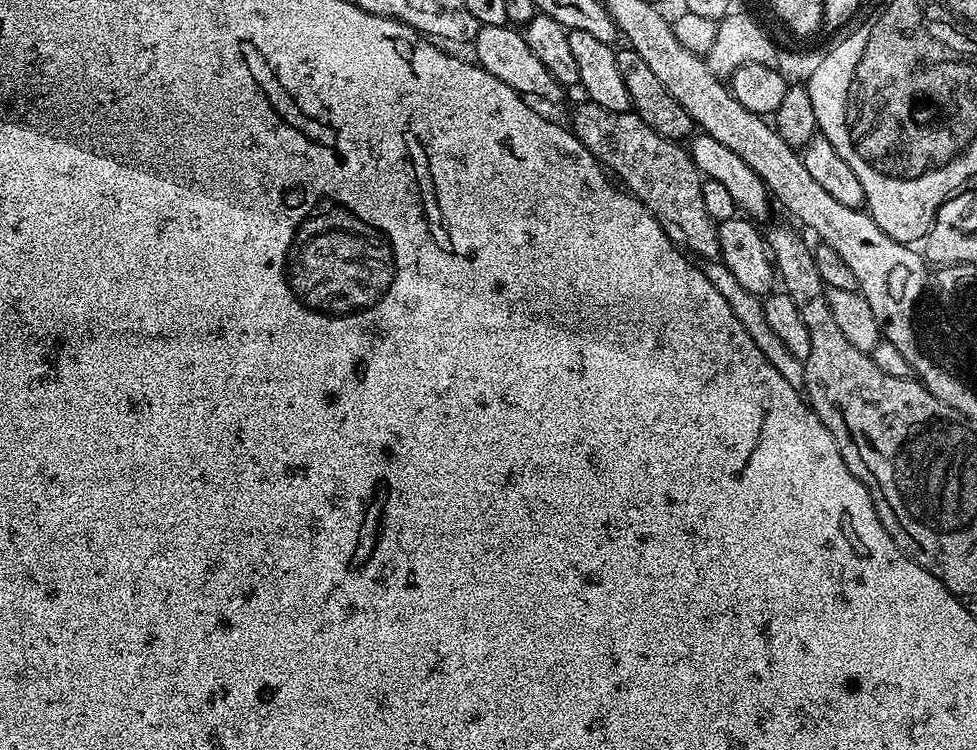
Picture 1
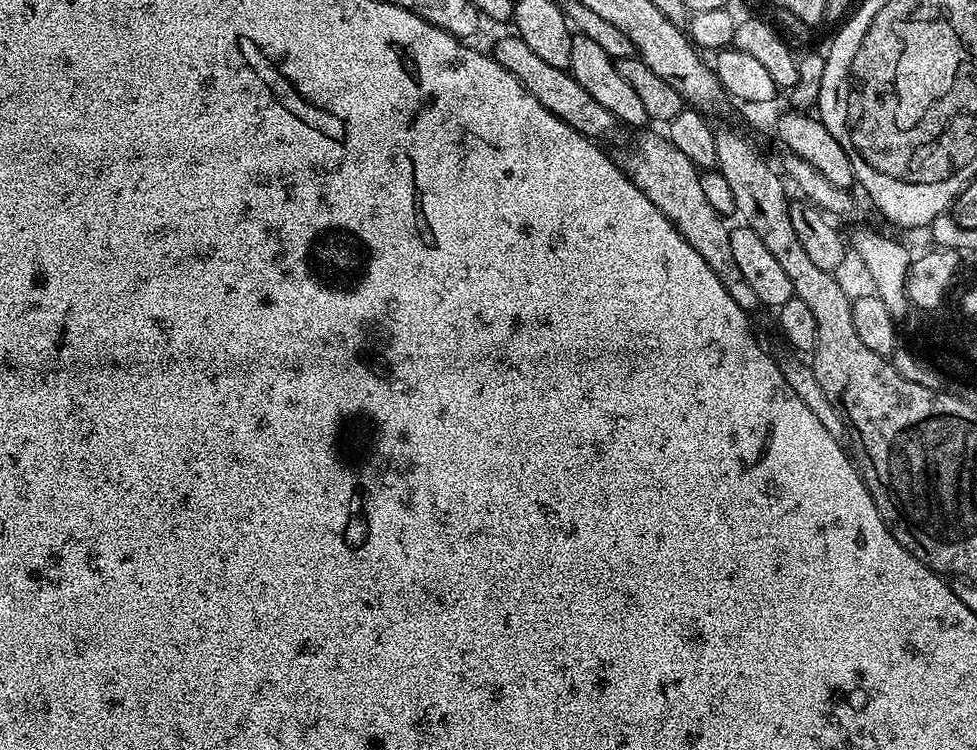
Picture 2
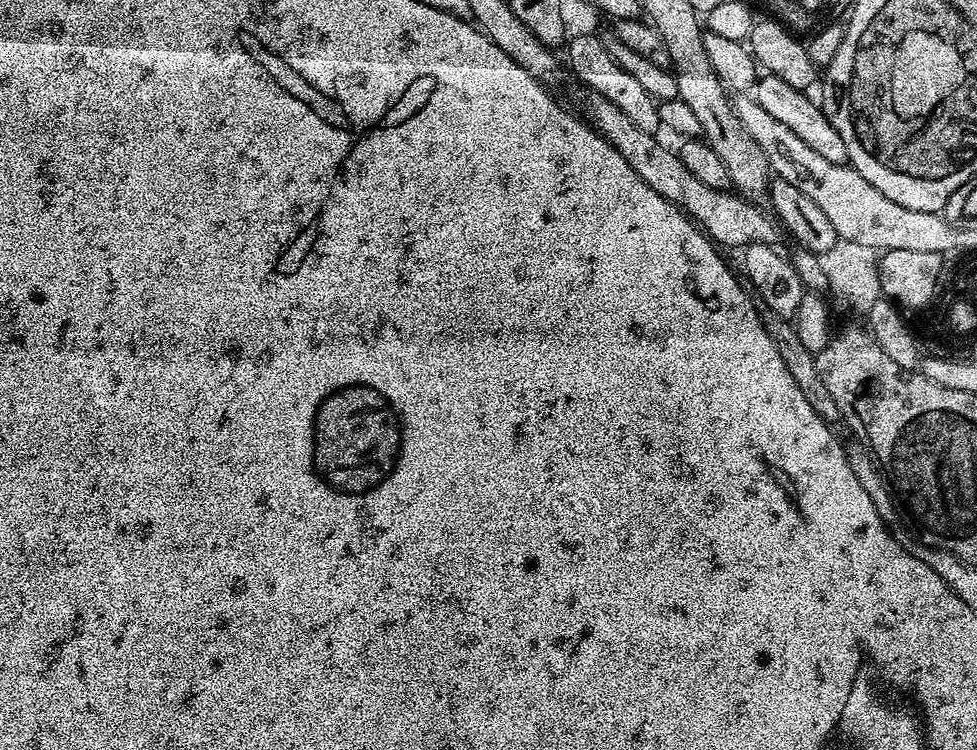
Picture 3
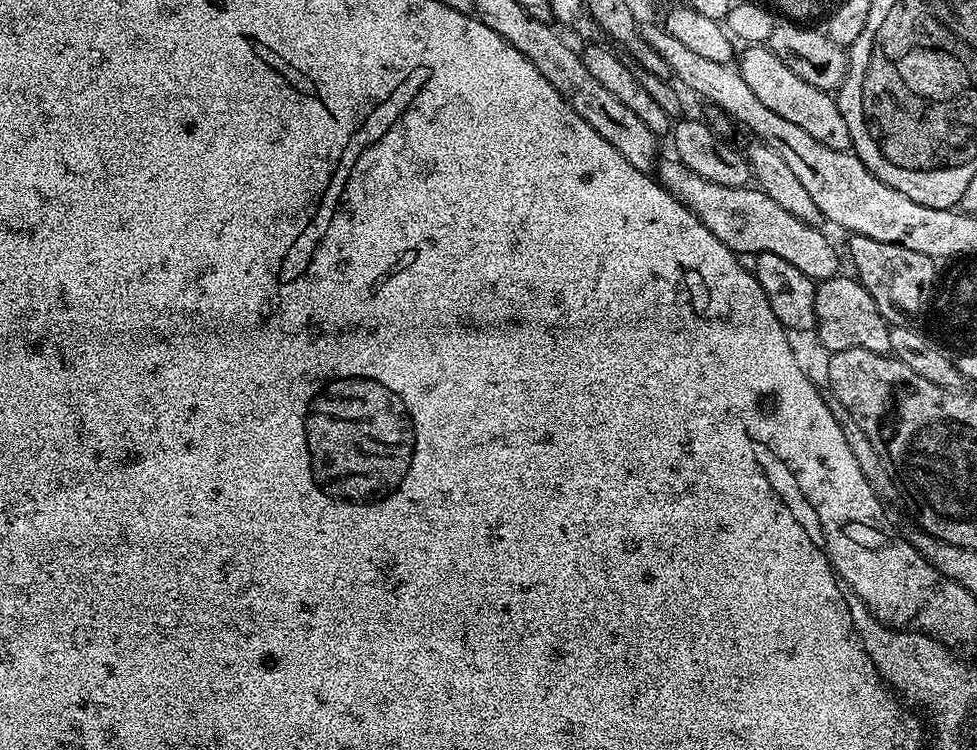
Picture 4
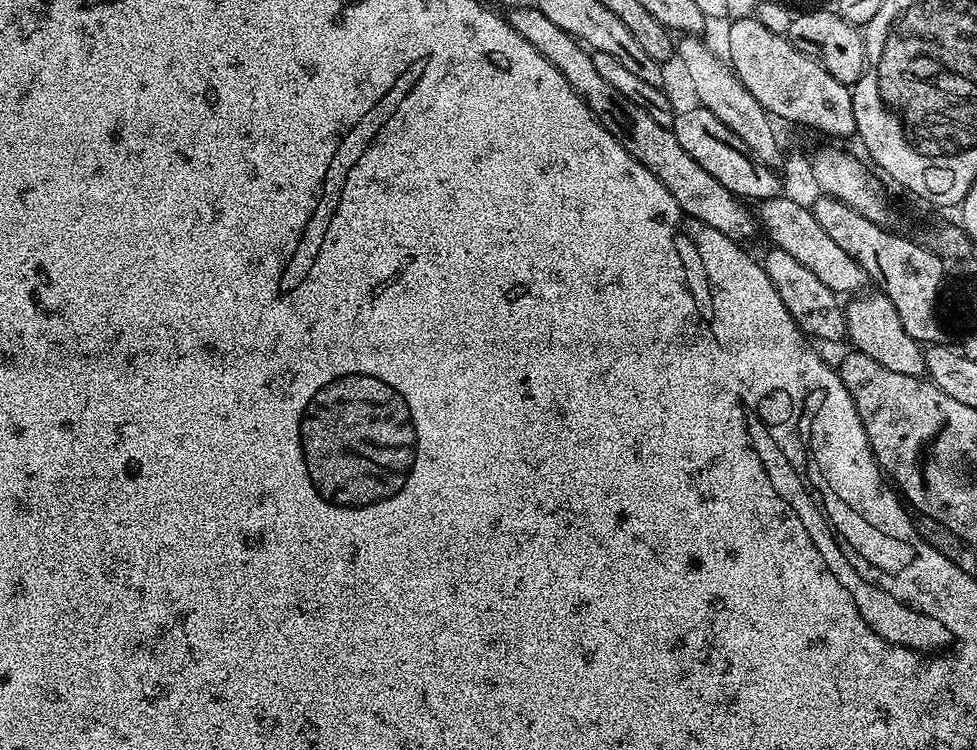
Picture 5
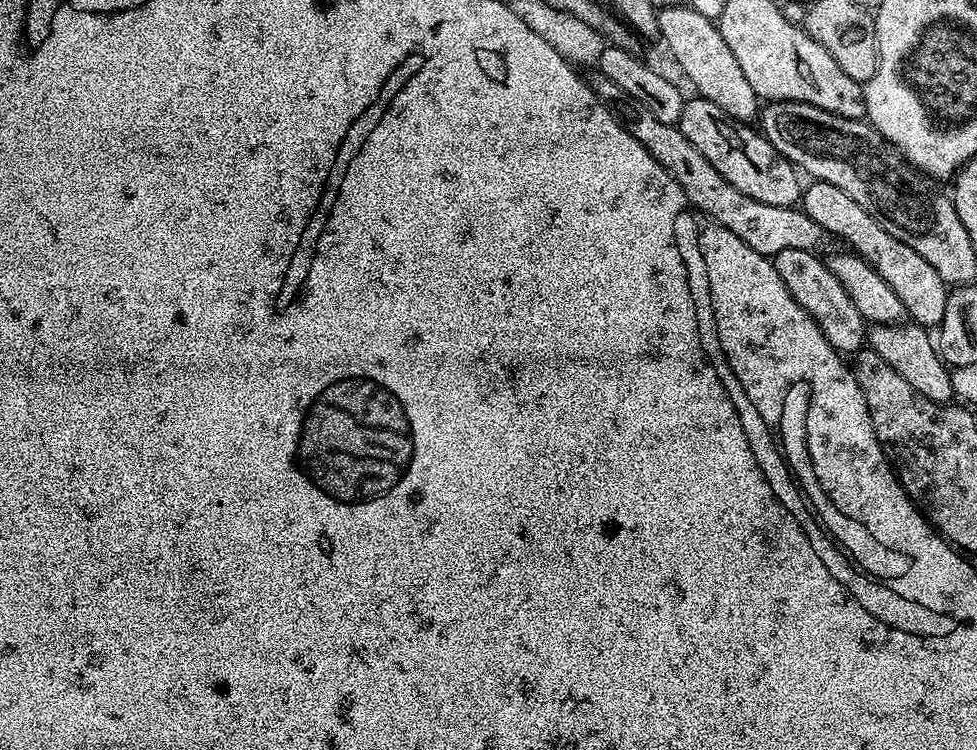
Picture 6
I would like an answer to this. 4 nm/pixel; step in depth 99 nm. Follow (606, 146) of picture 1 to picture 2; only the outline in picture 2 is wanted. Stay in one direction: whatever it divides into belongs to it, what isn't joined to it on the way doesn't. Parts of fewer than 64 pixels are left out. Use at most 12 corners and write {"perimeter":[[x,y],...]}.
{"perimeter":[[648,131],[622,160],[744,312],[761,307],[738,270],[701,169]]}

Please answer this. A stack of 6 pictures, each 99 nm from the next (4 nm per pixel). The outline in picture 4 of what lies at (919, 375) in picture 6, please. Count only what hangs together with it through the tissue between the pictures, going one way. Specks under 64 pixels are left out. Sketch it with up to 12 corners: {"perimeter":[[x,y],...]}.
{"perimeter":[[855,275],[819,281],[825,353],[889,355],[890,325]]}

